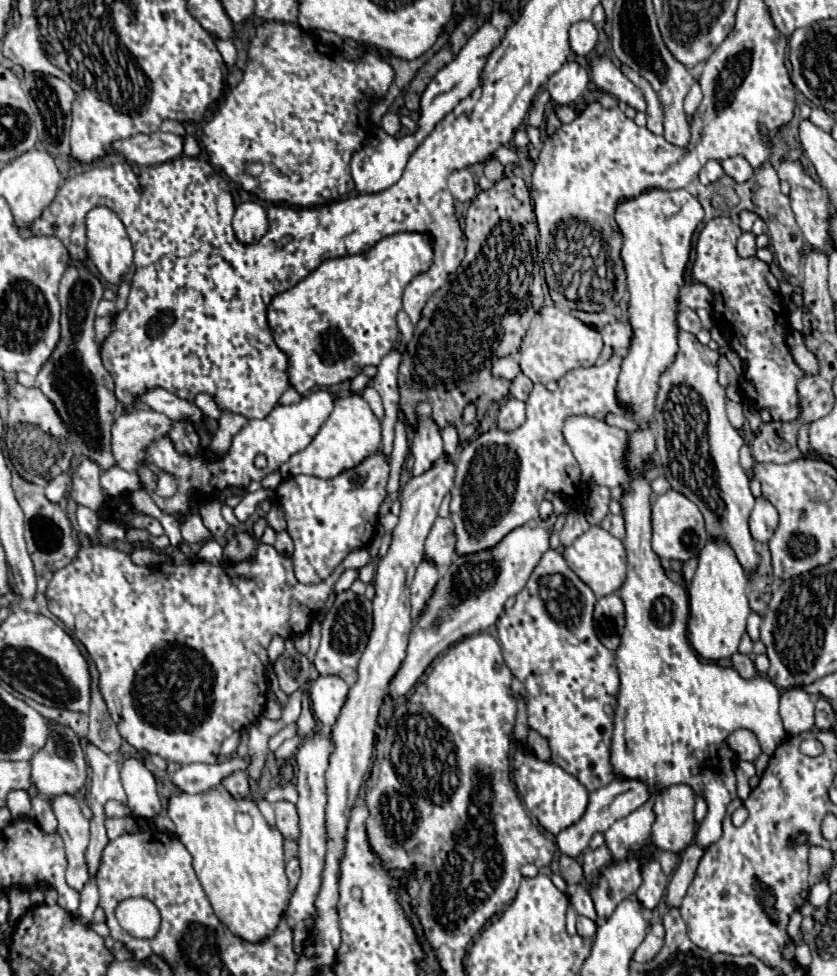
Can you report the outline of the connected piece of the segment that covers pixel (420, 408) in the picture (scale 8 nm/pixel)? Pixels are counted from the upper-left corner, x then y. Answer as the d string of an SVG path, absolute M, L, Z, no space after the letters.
M420 401L416 405L416 425L414 425L414 437L412 437L412 455L414 455L414 475L420 475L432 467L432 463L444 453L442 449L442 437L440 427L432 417L432 407L426 401Z

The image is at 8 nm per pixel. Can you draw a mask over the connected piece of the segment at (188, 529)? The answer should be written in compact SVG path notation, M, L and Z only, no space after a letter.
M198 513L188 515L188 517L182 521L180 529L182 529L184 541L190 543L190 545L192 545L192 543L206 543L206 541L212 539L212 533L206 529L206 525L202 523L202 517L200 517Z

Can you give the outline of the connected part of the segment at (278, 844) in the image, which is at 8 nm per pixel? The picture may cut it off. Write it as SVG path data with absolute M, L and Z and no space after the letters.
M216 785L206 793L198 793L198 795L188 795L184 791L178 791L168 797L166 813L176 825L176 837L184 843L184 847L192 855L196 877L216 917L234 935L246 941L262 941L264 937L268 937L276 929L290 901L288 879L284 873L284 835L280 835L278 829L268 825L268 821L258 811L254 801L234 799L222 785Z

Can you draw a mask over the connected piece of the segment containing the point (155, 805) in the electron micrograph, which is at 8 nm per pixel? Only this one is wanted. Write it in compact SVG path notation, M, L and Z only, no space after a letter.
M136 757L124 759L120 767L120 777L124 791L128 795L128 807L132 815L152 819L162 809L160 797L156 793L154 775L144 767L144 763Z

